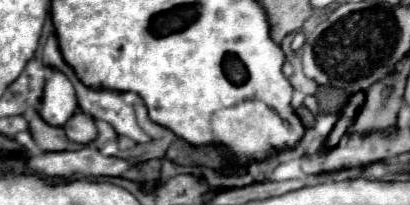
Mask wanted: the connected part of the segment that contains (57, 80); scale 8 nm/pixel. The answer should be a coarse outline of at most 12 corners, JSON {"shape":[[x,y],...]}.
{"shape":[[51,70],[39,112],[63,126],[77,112],[73,84]]}

